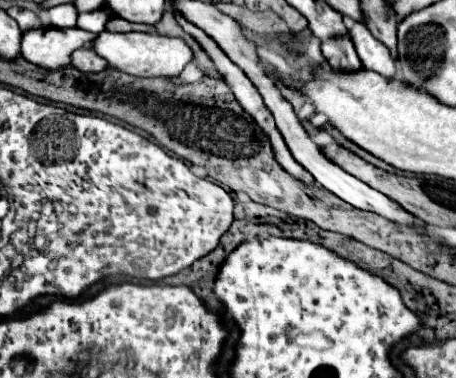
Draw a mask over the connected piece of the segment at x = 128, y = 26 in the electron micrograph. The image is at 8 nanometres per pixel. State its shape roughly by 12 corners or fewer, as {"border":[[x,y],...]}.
{"border":[[112,17],[106,31],[154,31],[154,27],[126,23],[120,17]]}

